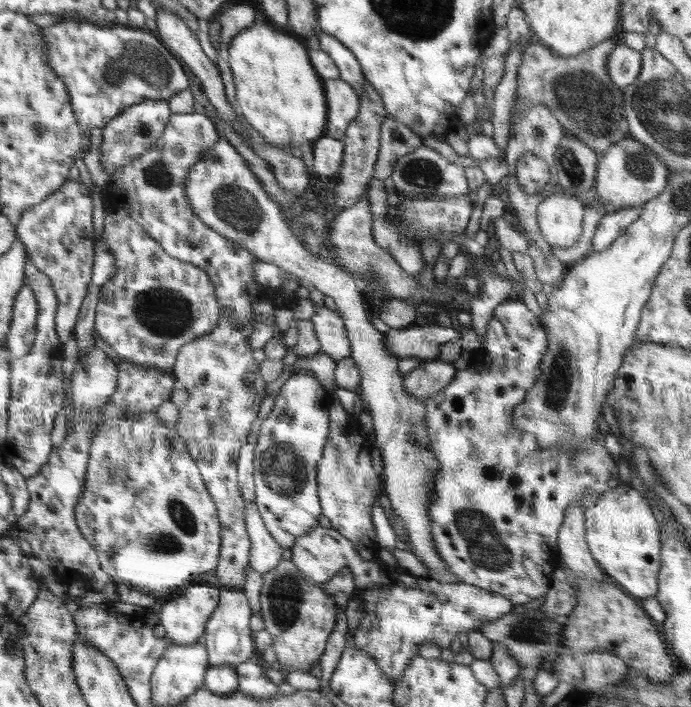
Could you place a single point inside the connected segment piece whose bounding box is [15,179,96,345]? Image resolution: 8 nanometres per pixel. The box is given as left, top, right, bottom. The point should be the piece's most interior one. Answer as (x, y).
(58, 234)

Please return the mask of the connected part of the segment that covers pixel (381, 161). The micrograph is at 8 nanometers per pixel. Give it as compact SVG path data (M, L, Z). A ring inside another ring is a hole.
M390 116L386 118L380 128L379 151L372 180L376 178L376 180L384 181L388 178L392 174L397 160L406 153L421 147L423 140L408 126L400 124Z

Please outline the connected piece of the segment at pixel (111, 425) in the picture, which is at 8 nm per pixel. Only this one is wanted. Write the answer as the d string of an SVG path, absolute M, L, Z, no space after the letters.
M155 413L96 423L75 519L84 538L97 552L101 569L115 581L130 583L152 596L172 597L177 588L209 578L220 559L221 528L214 501L184 440L175 428L166 428Z

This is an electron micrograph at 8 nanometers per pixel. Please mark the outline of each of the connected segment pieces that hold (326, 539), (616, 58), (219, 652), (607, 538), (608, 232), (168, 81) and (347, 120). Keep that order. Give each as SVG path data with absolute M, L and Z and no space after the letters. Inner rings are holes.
M318 525L310 532L296 539L292 548L292 563L298 567L298 572L304 575L308 583L328 582L335 574L348 567L352 571L355 584L355 594L364 605L364 615L353 637L353 646L364 651L376 661L384 677L390 679L391 684L400 679L402 671L408 667L412 658L419 654L419 647L425 642L437 644L440 648L454 648L451 642L458 636L458 632L468 634L468 631L480 630L480 625L488 619L496 619L510 612L514 605L506 597L490 590L458 582L456 584L440 584L434 578L412 575L392 560L383 559L377 554L363 554L355 550L350 540L344 538L333 527L326 528Z
M618 42L608 55L608 74L610 80L620 89L632 84L642 68L641 52Z
M222 586L219 588L218 606L210 615L202 636L202 642L206 644L206 651L208 651L208 667L212 665L238 666L240 663L246 663L256 652L254 632L249 627L252 610L244 592L236 592L232 588L222 588Z
M630 481L621 482L617 488L608 490L598 497L594 506L585 509L585 528L586 544L609 580L638 601L656 596L661 561L660 547L662 547L660 524L656 522L648 500L631 486Z
M634 206L626 209L618 209L612 214L606 214L597 225L592 249L596 252L607 250L623 231L638 219L642 206Z
M74 21L59 22L42 28L42 39L46 43L46 59L60 81L66 83L72 111L82 129L104 128L126 107L140 104L143 99L166 100L184 88L189 88L180 60L156 36L145 28L129 27L113 23L104 27L100 24Z
M340 78L323 81L323 88L327 104L326 134L342 141L348 126L359 113L360 97Z

